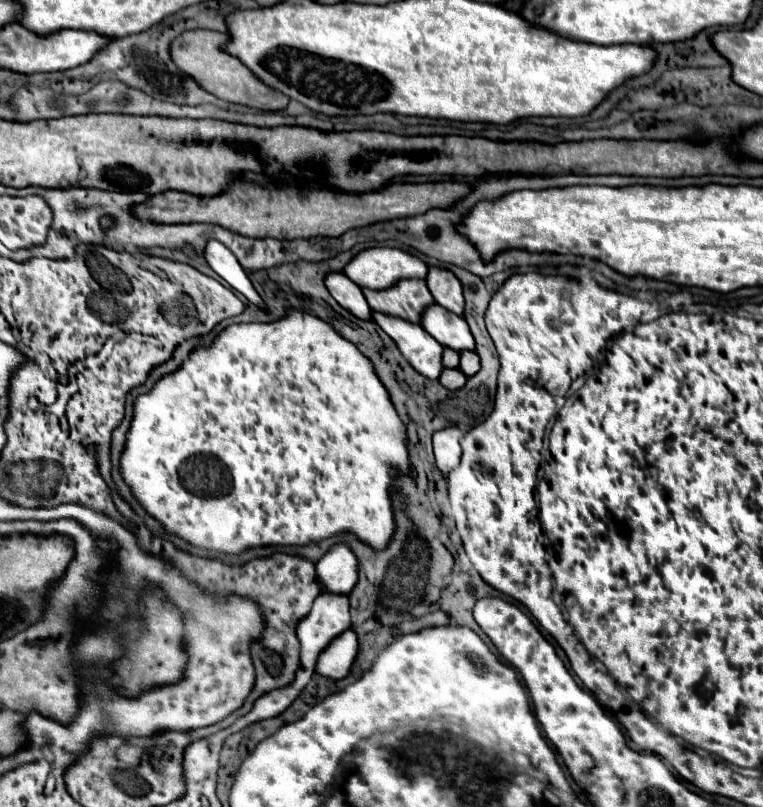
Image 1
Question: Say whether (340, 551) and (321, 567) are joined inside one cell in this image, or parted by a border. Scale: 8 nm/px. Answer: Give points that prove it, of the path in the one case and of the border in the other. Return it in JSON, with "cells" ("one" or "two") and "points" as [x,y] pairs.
{"cells":"one","points":[[331,562]]}

